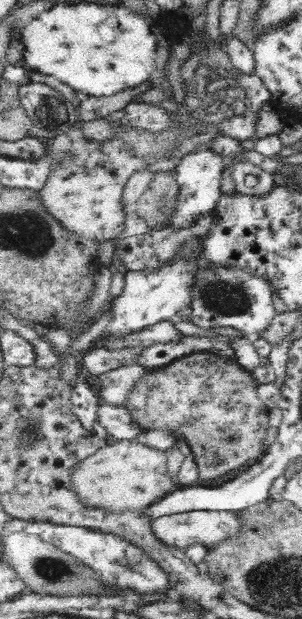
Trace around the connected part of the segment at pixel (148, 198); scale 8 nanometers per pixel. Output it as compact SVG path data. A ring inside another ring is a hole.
M160 171L148 182L136 204L135 213L151 230L168 228L170 218L178 206L178 196L180 196L180 185L174 172Z

